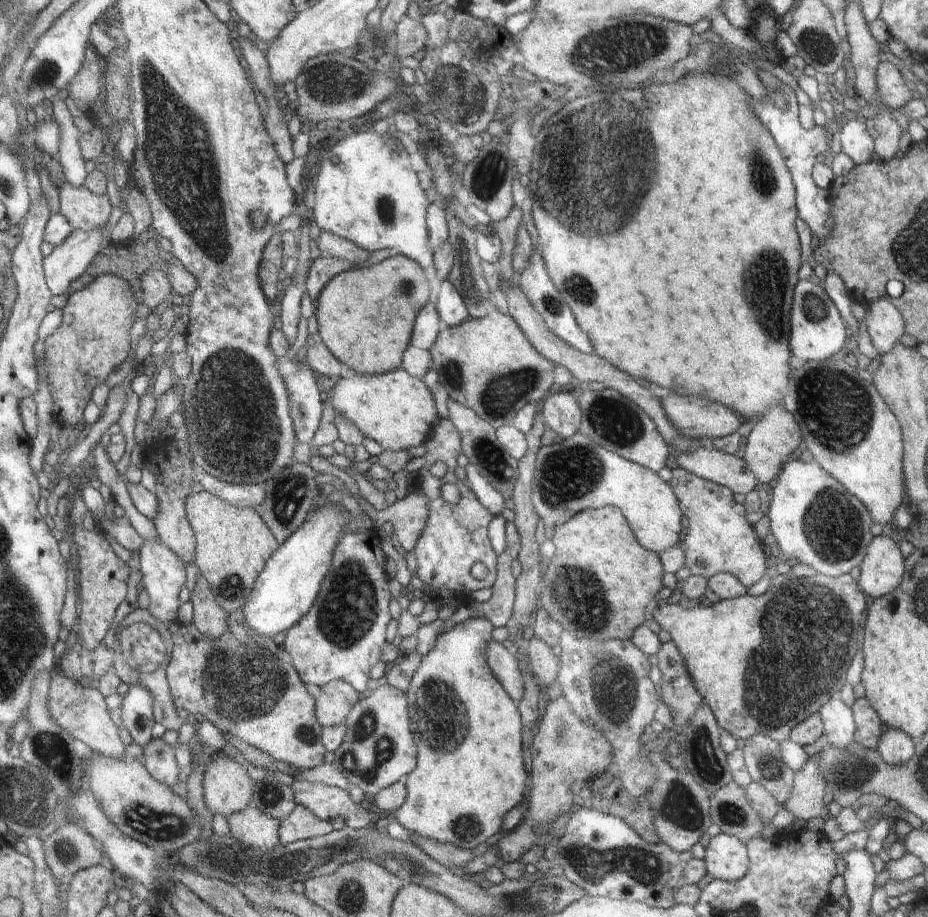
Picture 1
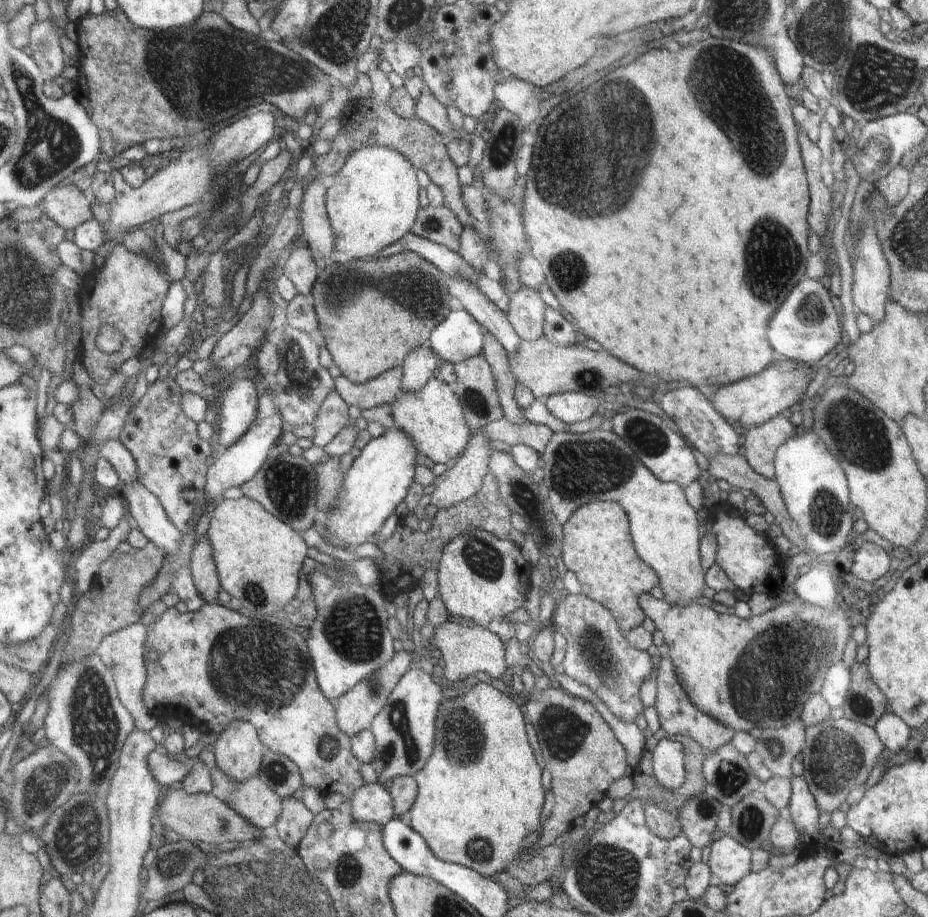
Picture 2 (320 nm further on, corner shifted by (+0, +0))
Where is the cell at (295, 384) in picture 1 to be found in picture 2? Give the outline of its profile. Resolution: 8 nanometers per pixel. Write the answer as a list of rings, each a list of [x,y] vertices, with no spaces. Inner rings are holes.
[[[288,326],[282,334],[279,350],[279,371],[276,385],[272,386],[275,404],[283,421],[292,427],[311,425],[315,421],[318,409],[335,386],[328,369],[320,365],[320,347],[314,342],[309,332]]]

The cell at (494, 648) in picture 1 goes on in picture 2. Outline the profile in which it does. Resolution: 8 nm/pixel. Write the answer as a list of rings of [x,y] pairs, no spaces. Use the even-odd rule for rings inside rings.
[[[448,620],[435,628],[432,641],[433,646],[442,652],[445,662],[443,676],[450,682],[456,682],[456,679],[463,680],[470,674],[475,675],[478,672],[488,674],[492,678],[501,678],[508,668],[505,659],[506,648],[500,637],[480,625],[468,627]]]

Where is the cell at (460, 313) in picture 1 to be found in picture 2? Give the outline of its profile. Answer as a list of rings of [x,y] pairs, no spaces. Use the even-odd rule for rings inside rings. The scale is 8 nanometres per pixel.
[[[454,305],[447,318],[434,328],[428,344],[439,363],[454,366],[483,354],[485,332],[464,308]]]

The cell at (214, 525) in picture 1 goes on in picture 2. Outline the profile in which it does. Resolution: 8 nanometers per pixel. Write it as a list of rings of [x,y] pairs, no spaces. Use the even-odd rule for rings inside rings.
[[[246,496],[239,499],[224,499],[211,514],[207,537],[213,548],[213,557],[217,566],[221,588],[236,600],[240,600],[245,614],[254,618],[262,618],[267,614],[274,614],[295,598],[302,562],[308,554],[308,548],[298,534],[286,521],[272,516],[259,502],[250,500]]]

